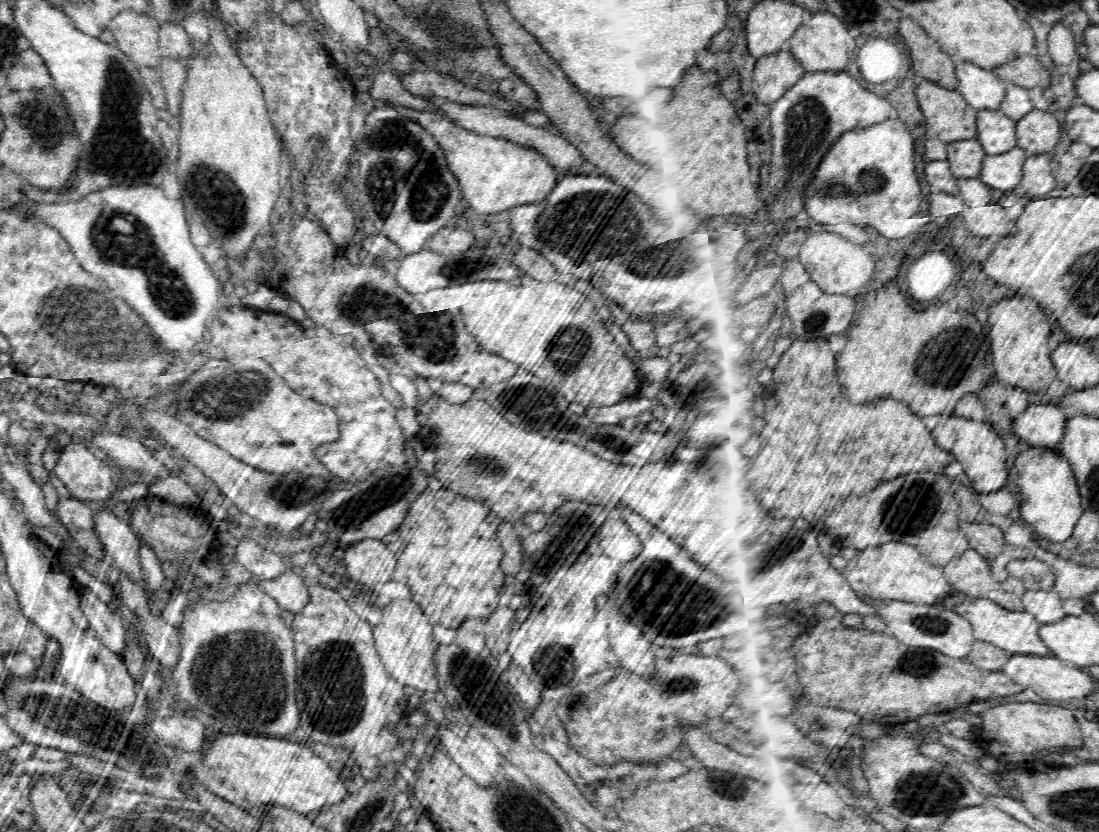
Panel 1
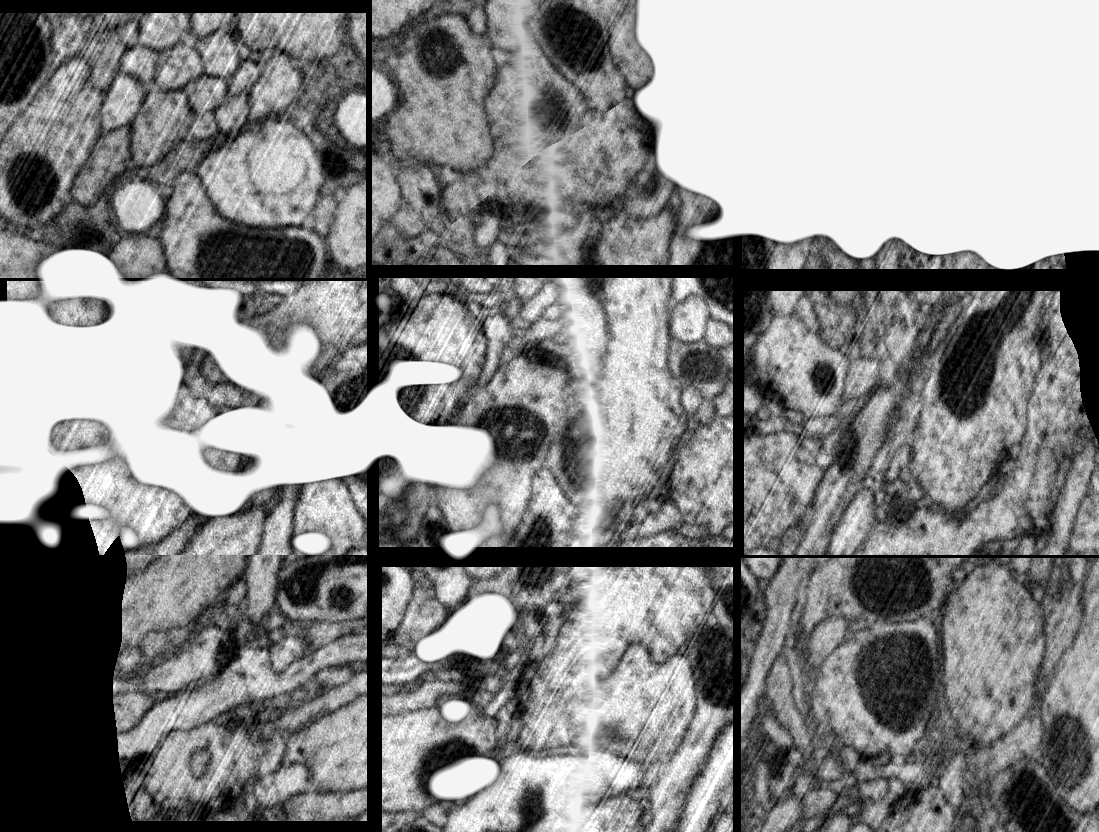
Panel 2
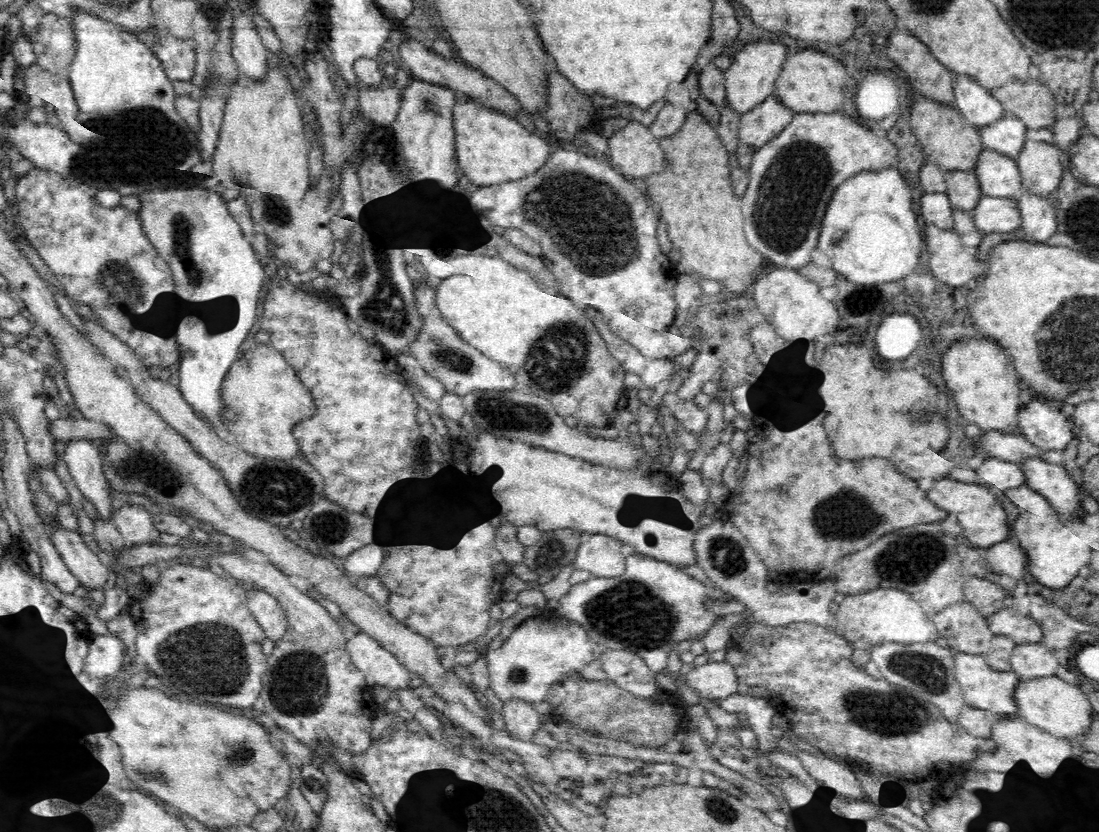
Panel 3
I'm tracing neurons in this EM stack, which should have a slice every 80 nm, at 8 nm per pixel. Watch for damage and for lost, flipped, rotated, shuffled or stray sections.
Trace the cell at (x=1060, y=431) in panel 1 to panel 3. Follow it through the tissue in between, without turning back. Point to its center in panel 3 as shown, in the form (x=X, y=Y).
(x=996, y=476)

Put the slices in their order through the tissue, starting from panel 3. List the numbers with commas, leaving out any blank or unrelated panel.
3, 2, 1

